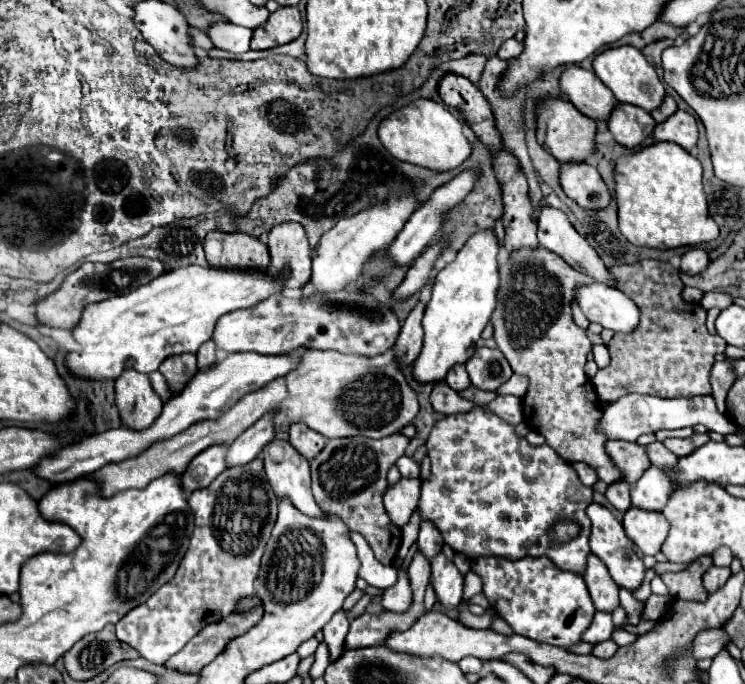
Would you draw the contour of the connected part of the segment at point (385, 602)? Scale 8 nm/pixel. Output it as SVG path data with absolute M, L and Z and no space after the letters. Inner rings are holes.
M400 569L400 579L396 581L396 585L386 589L384 595L382 595L382 607L386 611L404 613L404 611L408 611L410 605L412 605L412 589L408 587L406 571Z

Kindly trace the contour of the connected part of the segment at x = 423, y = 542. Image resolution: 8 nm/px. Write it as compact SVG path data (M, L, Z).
M422 523L416 545L418 545L420 553L430 561L432 557L436 557L442 551L444 543L440 539L440 531L436 531L436 527L432 527L432 523Z

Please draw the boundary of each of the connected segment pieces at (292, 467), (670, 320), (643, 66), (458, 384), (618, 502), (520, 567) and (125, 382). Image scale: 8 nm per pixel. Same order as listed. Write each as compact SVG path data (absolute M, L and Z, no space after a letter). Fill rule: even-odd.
M270 441L262 453L258 455L264 463L264 469L266 469L266 477L268 477L268 483L272 485L274 493L278 499L290 499L290 503L304 515L308 517L326 517L326 513L316 505L314 497L312 497L312 491L310 491L310 465L308 461L294 449L290 447L288 441Z
M644 259L632 265L618 265L610 269L618 279L618 287L640 309L640 327L632 335L616 333L606 345L610 351L610 365L600 369L591 379L602 401L616 401L628 393L656 395L656 397L696 397L712 395L710 369L714 357L726 351L724 339L710 335L706 329L706 309L700 303L682 299L684 283L678 269L668 261Z
M622 45L622 47L612 47L612 49L606 49L602 51L600 55L596 55L594 63L594 73L602 79L602 83L614 93L614 97L622 103L630 103L630 105L636 105L636 107L642 107L644 111L652 111L656 109L666 91L664 91L664 85L660 83L654 67L644 59L642 51L638 51L636 47L630 47L630 45Z
M456 365L454 371L446 375L446 385L452 387L454 391L458 391L458 393L464 391L464 389L468 389L470 387L470 379L466 375L466 367L464 365Z
M620 481L620 483L612 483L608 485L608 491L606 491L606 499L622 513L626 513L630 509L630 485Z
M484 557L472 563L472 571L482 577L484 595L496 615L500 615L514 633L528 639L566 649L580 643L580 635L590 627L596 613L588 589L584 587L584 579L560 571L548 557L524 557L518 561Z
M134 369L124 371L116 379L116 407L124 427L148 429L162 411L162 399L154 393L148 375Z

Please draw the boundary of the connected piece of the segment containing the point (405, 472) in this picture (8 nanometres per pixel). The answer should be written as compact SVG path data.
M404 455L396 461L396 465L398 465L402 477L416 477L416 479L420 477L420 463L416 463L412 457Z

